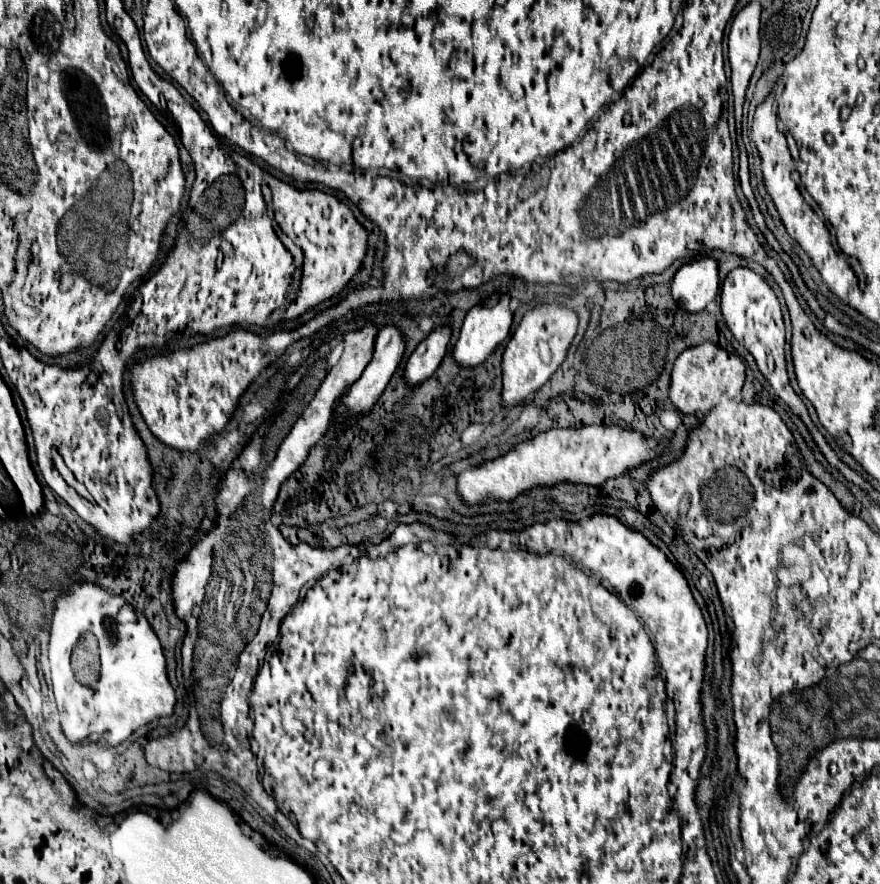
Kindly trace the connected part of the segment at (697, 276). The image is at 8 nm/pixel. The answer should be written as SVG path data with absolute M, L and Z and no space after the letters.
M701 259L683 265L671 281L671 297L689 313L703 311L713 303L719 289L717 261Z

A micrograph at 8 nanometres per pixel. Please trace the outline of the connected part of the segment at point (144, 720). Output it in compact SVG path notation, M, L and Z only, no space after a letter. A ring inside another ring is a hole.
M95 583L71 585L67 595L55 603L49 641L51 679L63 733L73 745L83 745L101 733L97 741L103 747L117 747L137 729L155 719L171 717L175 711L177 693L167 679L161 643L143 615L137 613L135 623L121 623L119 611L123 605L121 597L113 597ZM83 633L91 633L101 649L101 679L93 689L77 683L71 669L71 653Z

